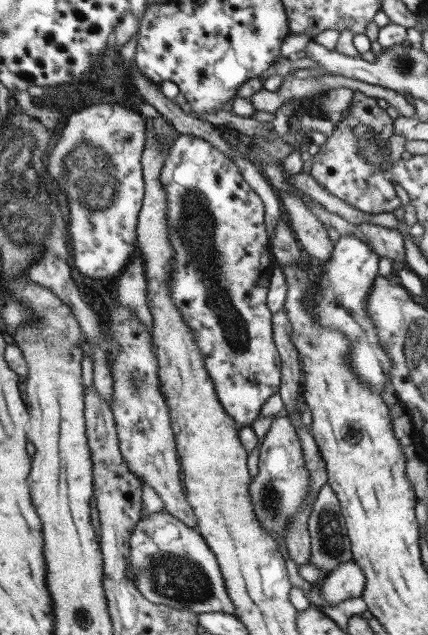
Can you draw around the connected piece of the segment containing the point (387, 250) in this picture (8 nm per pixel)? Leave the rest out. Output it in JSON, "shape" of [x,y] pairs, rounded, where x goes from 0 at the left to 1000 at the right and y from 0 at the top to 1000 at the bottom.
{"shape":[[[871,351],[846,356],[843,362],[862,378],[862,384],[855,386],[862,386],[886,405],[902,403],[916,411],[928,408],[946,416],[946,422],[960,425],[949,413],[944,380],[932,364]]]}

